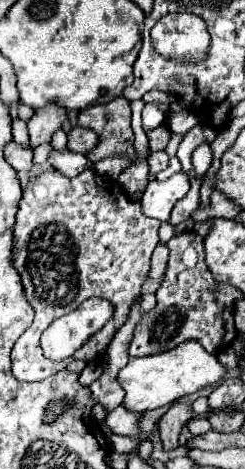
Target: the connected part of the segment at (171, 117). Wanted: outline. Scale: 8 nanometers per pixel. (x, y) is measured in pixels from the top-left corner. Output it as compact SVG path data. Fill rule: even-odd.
M169 111L167 113L167 121L169 121L169 129L175 131L175 133L187 133L191 127L197 125L197 117L193 113Z

